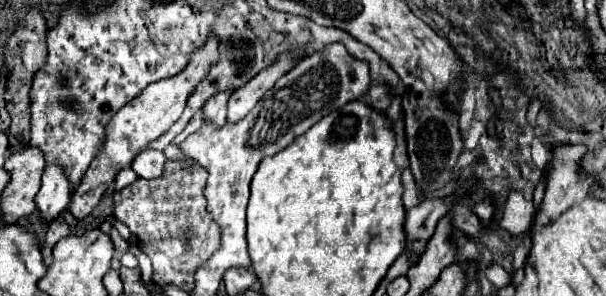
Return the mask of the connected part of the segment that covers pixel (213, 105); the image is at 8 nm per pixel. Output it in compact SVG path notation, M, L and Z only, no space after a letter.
M234 89L216 93L214 97L210 97L210 101L206 101L206 105L202 107L204 119L206 119L206 117L212 117L218 125L220 125L222 121L226 121L226 113L228 113L228 107L226 107L226 105L228 105L228 99L230 99L232 91L234 91Z

